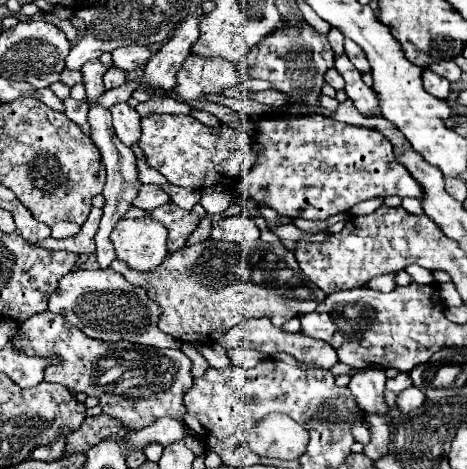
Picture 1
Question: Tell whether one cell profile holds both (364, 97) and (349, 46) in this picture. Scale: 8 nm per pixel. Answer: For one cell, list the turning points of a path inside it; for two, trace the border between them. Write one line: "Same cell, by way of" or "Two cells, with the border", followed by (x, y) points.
Two cells, with the border (345, 54), (350, 59), (350, 62), (352, 62), (352, 64), (354, 64), (354, 66), (362, 73)

